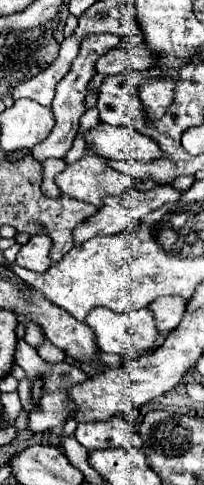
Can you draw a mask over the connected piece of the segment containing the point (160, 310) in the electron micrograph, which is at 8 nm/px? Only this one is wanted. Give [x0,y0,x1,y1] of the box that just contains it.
[150,296,186,332]

